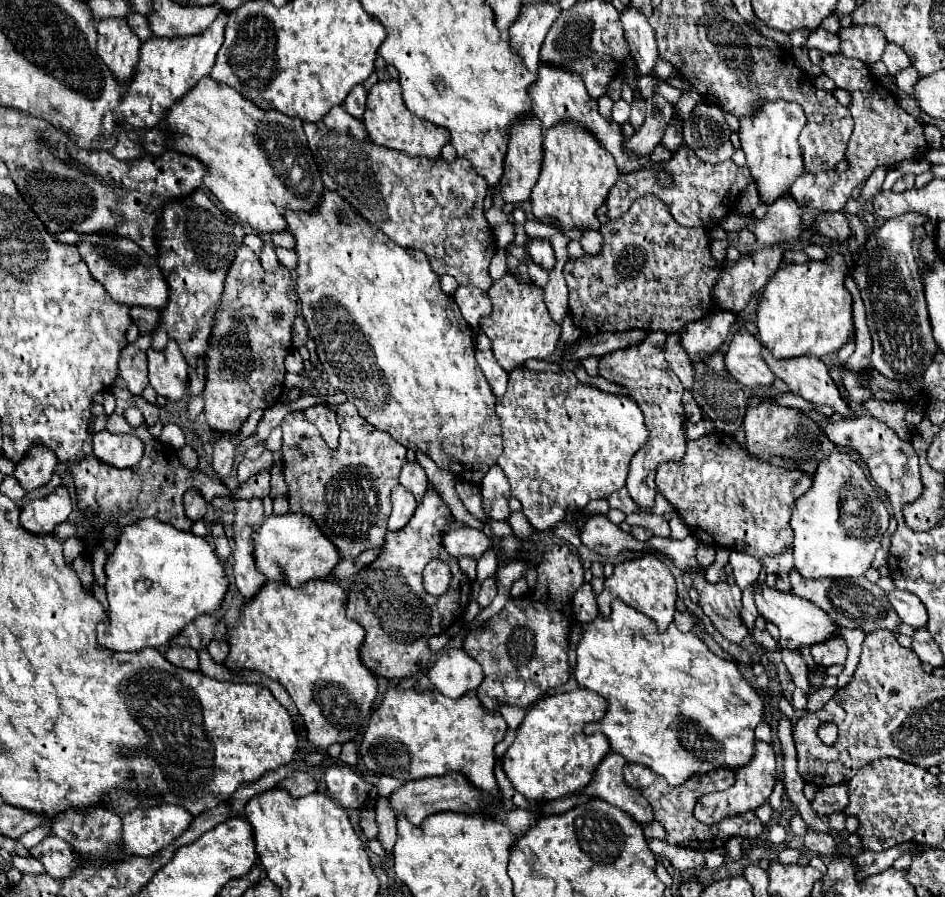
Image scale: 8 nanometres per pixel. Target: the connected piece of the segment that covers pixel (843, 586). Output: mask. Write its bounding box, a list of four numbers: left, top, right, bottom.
[789,569,901,633]

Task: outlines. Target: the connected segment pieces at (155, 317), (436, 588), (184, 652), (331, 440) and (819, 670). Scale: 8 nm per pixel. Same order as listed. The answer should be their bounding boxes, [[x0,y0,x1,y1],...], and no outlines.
[[129,307,159,333],[423,559,451,595],[165,647,199,671],[303,405,339,449],[809,665,825,689]]

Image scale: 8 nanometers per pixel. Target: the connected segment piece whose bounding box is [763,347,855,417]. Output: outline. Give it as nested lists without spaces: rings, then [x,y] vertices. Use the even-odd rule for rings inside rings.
[[[765,347],[763,357],[769,369],[787,383],[791,393],[815,405],[831,405],[835,413],[843,417],[855,417],[855,413],[849,411],[845,401],[841,399],[839,389],[835,387],[825,363],[819,357],[797,357],[789,361],[777,361],[775,357],[769,357],[769,349]]]

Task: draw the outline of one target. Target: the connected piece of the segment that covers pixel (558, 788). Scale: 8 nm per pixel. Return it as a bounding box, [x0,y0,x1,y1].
[503,689,609,801]

